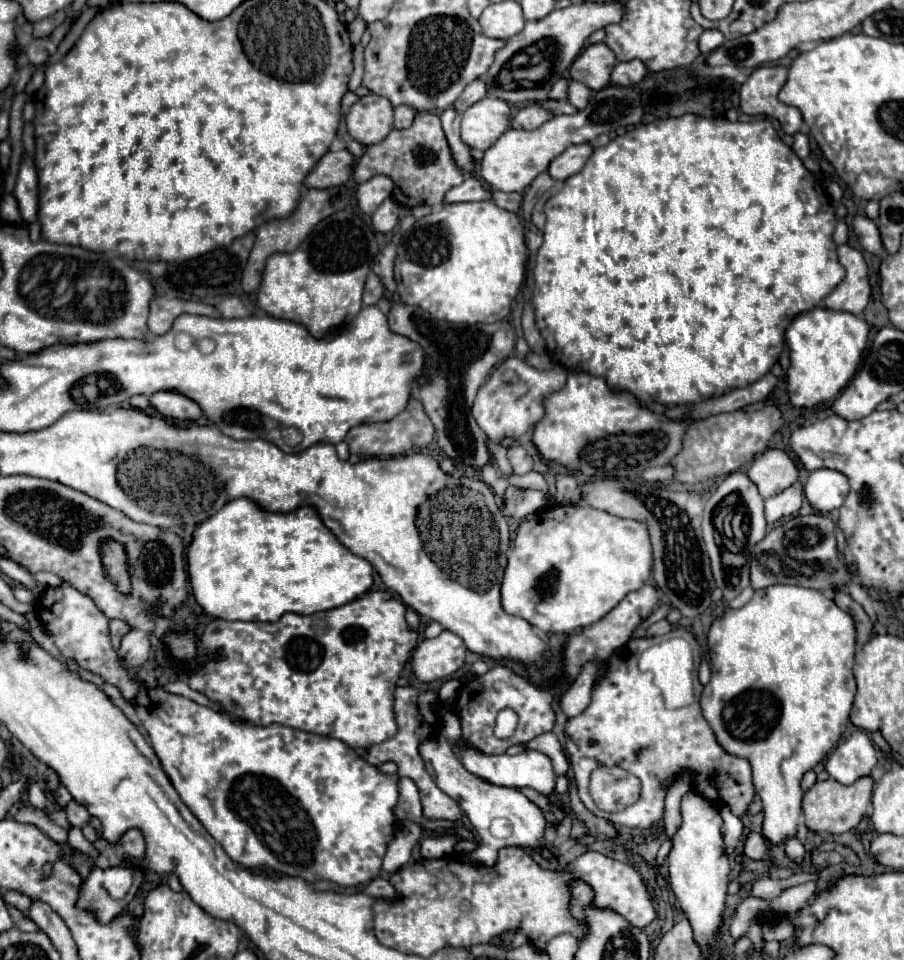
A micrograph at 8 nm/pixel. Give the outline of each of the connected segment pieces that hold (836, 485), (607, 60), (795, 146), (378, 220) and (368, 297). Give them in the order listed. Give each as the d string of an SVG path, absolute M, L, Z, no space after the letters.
M832 469L812 471L806 485L804 497L812 505L812 509L820 513L830 513L838 509L848 495L848 479Z
M606 43L588 45L572 63L570 79L584 83L592 91L600 91L610 83L610 73L614 65L616 55Z
M798 132L793 136L792 150L801 158L804 159L810 156L810 142L807 134Z
M386 199L372 215L372 225L380 233L388 233L398 225L398 203L394 199Z
M370 273L366 279L366 287L364 287L364 305L374 305L380 297L384 295L384 285L378 279L376 273Z

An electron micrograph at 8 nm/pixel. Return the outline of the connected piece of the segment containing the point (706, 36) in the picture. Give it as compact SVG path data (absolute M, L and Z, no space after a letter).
M708 29L700 35L700 51L704 55L712 53L716 47L720 47L724 43L724 35L718 29Z

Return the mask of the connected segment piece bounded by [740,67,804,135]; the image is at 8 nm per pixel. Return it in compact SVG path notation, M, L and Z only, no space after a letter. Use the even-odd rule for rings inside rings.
M758 67L740 89L740 109L746 115L768 115L780 121L784 133L794 135L804 129L802 115L796 107L784 105L778 99L778 91L786 83L786 67Z

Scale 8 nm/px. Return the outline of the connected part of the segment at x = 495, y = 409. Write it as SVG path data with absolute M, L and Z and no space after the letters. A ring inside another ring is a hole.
M508 357L502 365L496 367L496 371L490 375L490 379L484 383L484 387L480 387L472 413L476 415L476 421L478 421L480 429L488 435L488 439L492 439L496 443L502 441L504 437L518 439L534 423L538 423L542 419L544 395L550 395L552 391L562 389L564 383L566 383L564 367L554 367L550 371L538 371L538 369L526 365L518 357Z

